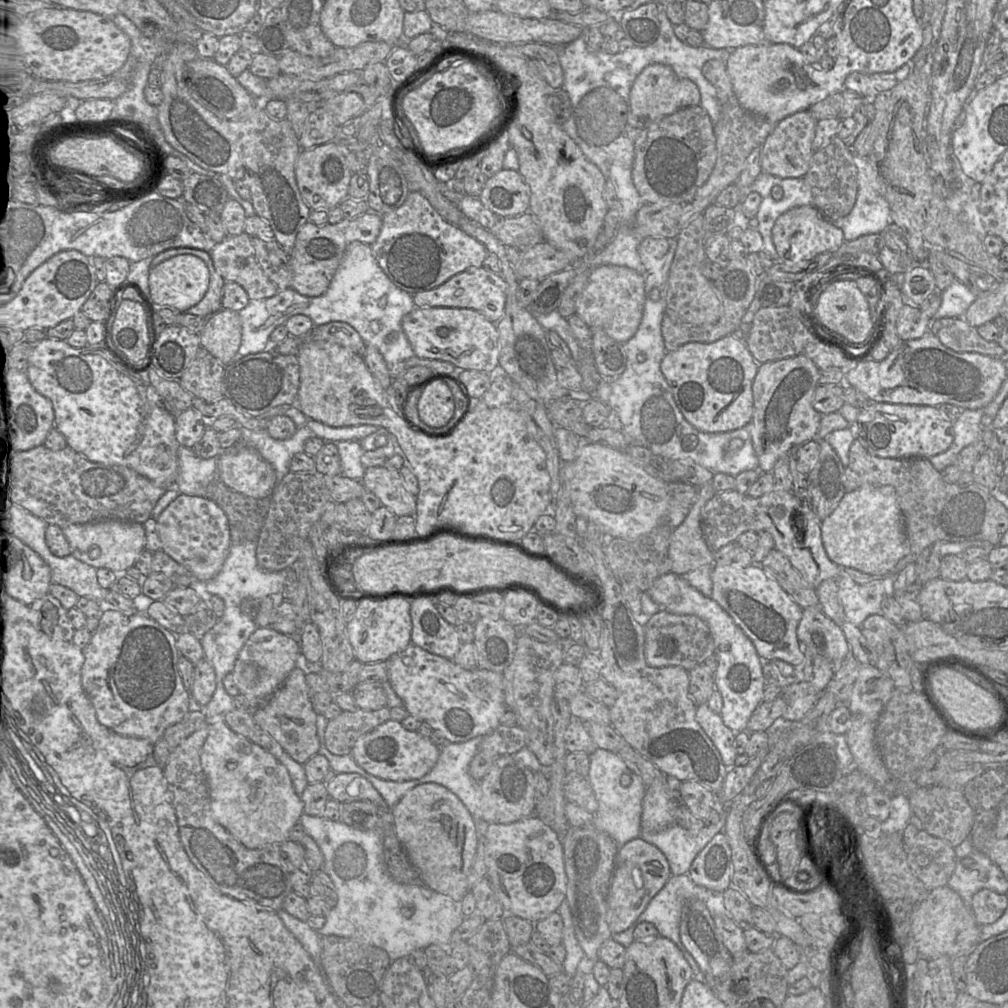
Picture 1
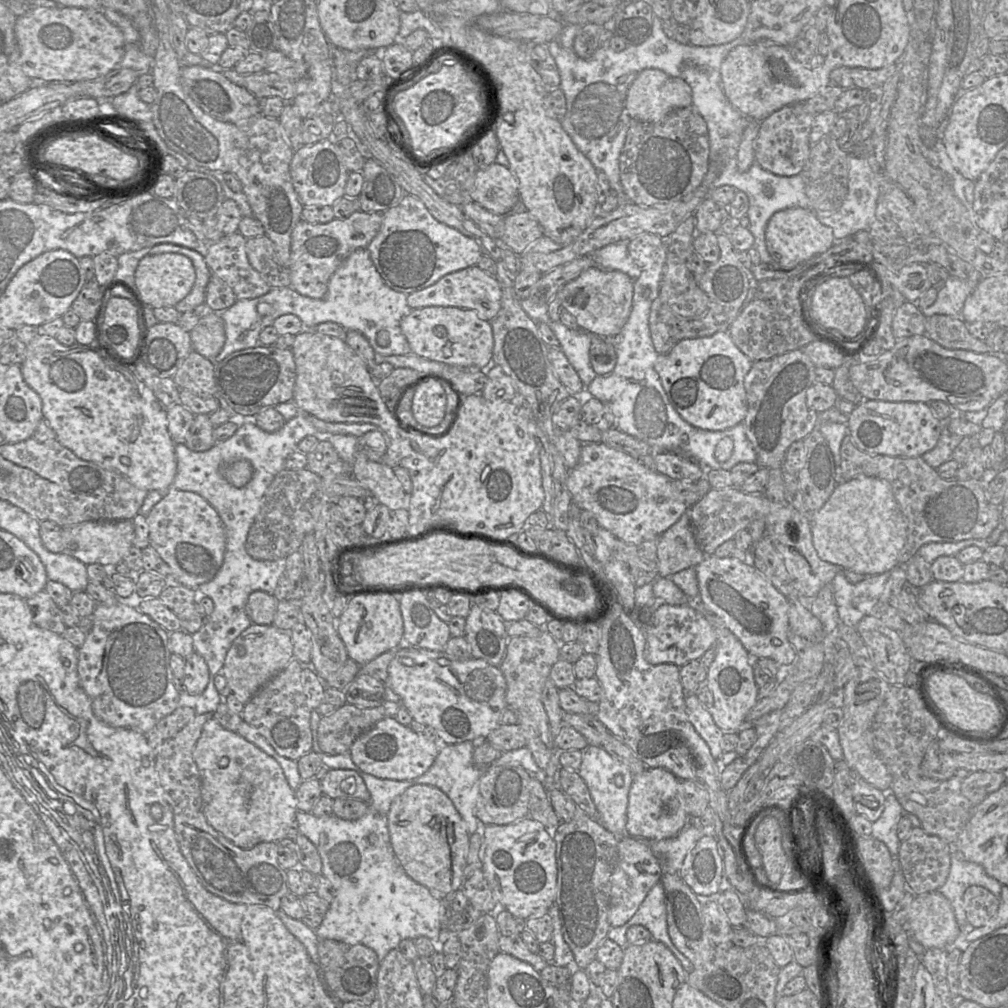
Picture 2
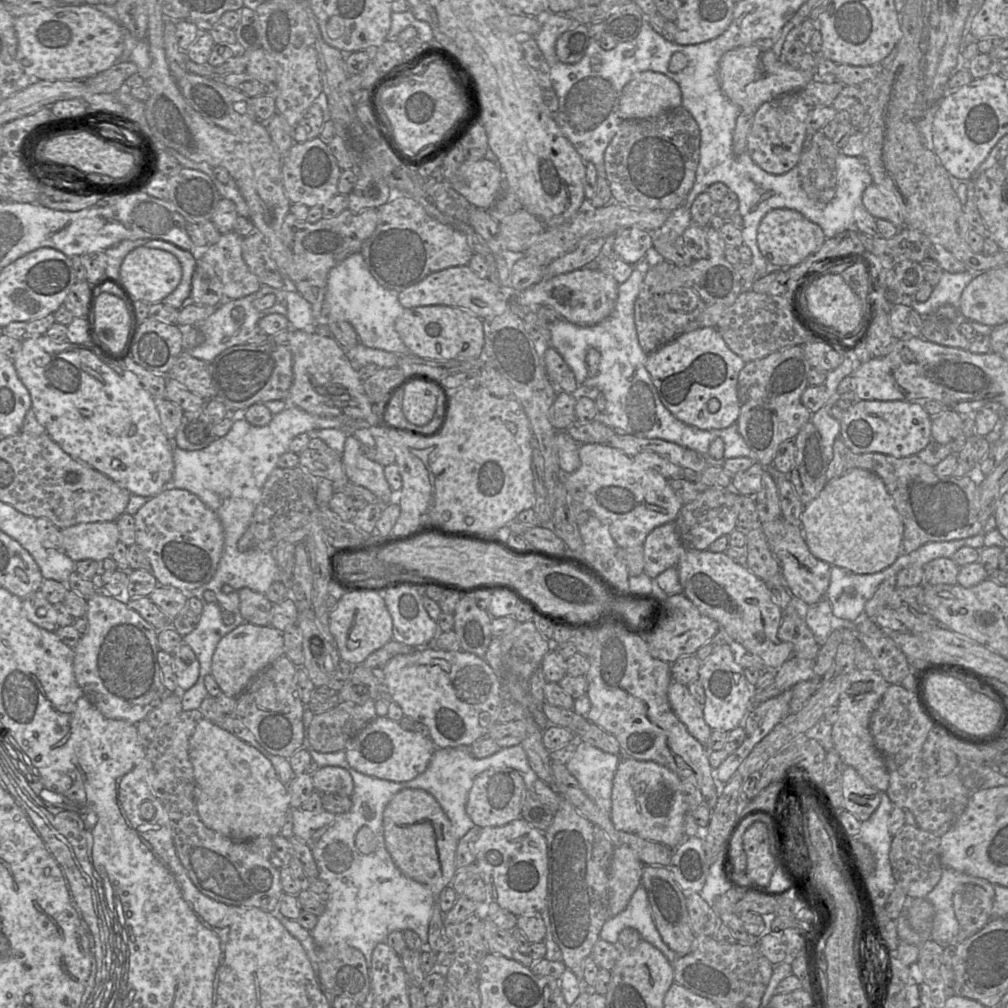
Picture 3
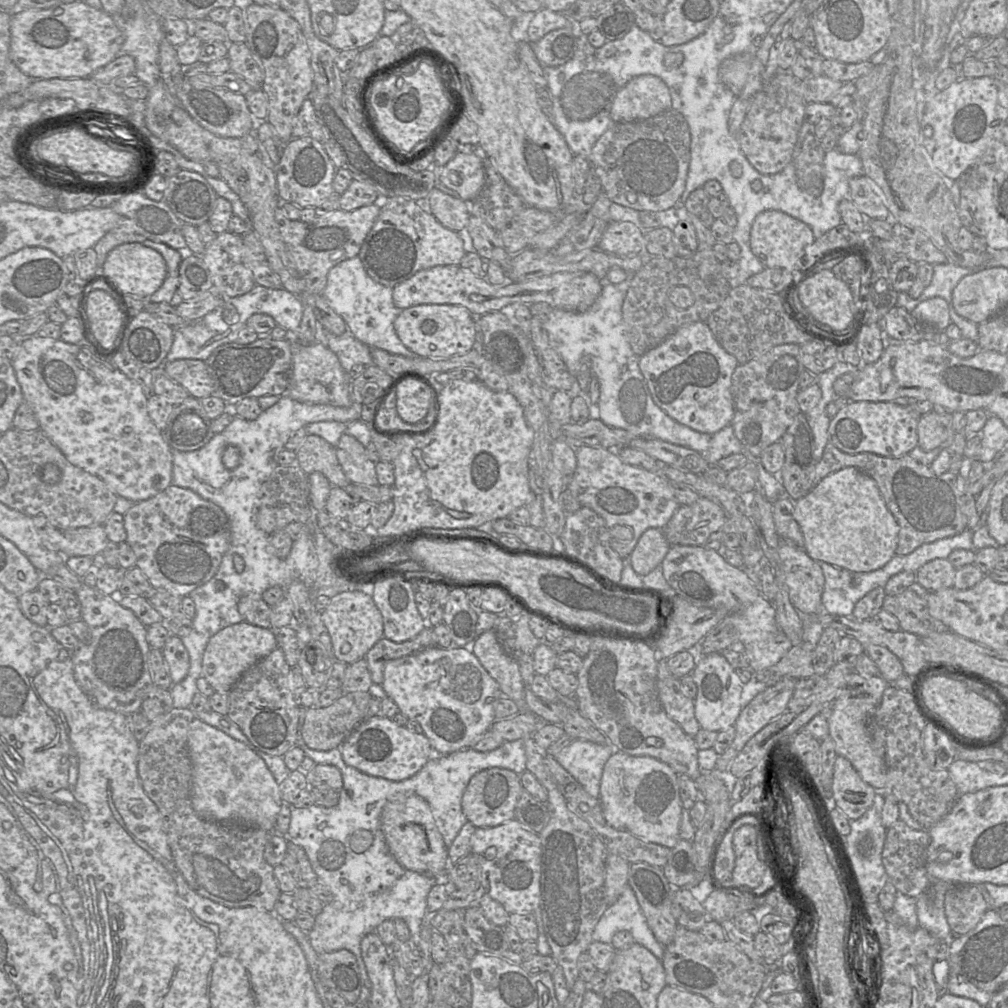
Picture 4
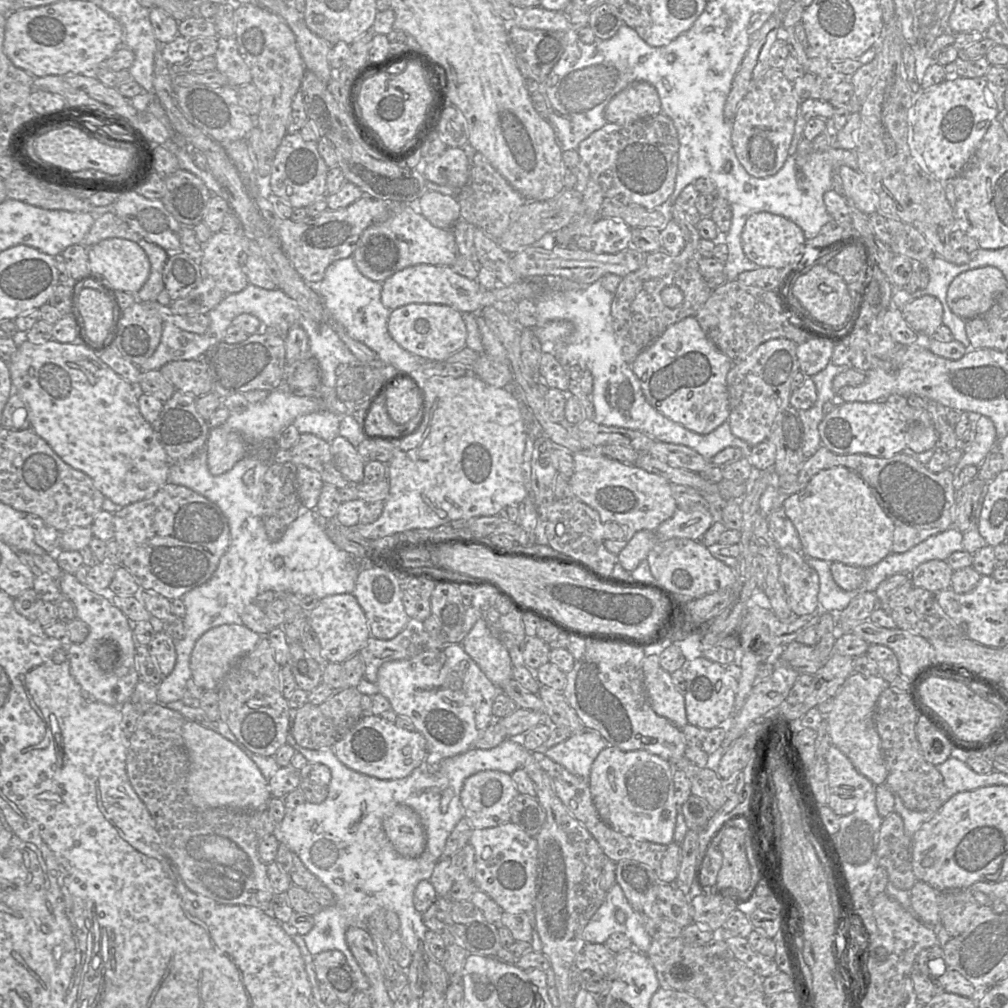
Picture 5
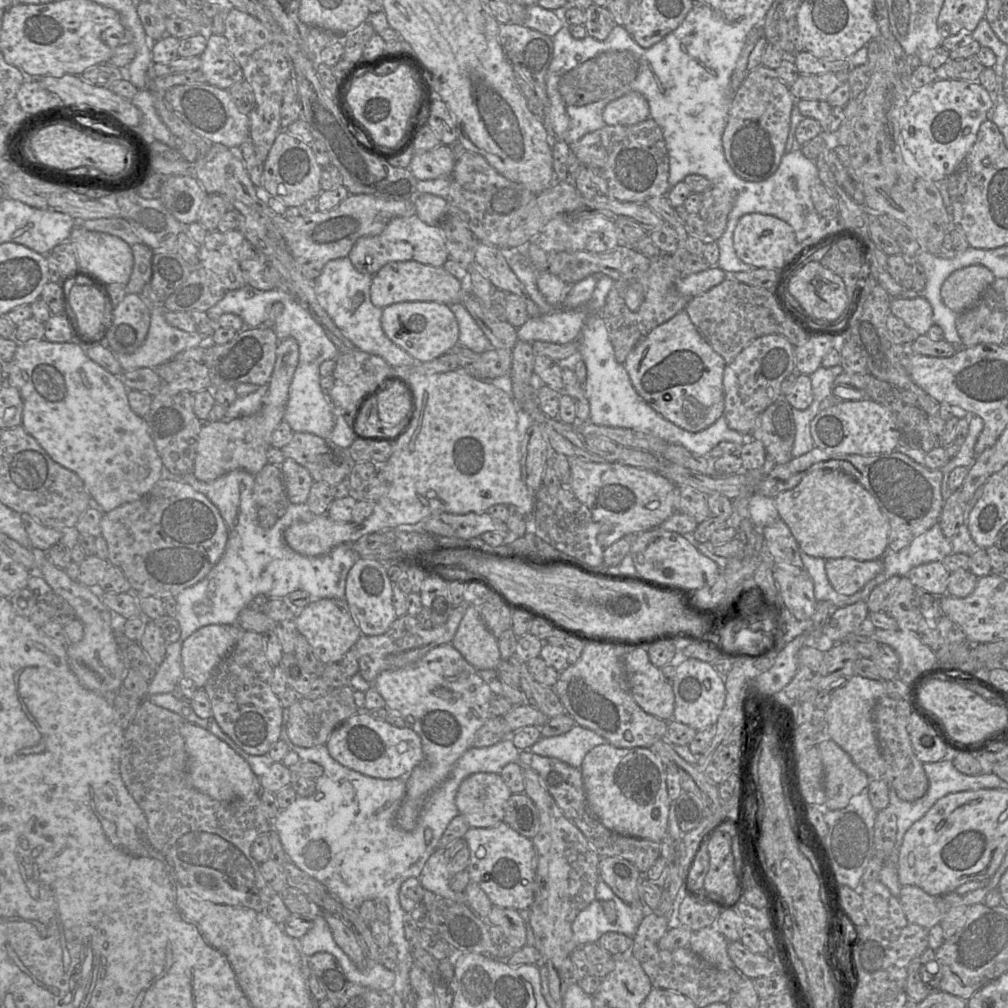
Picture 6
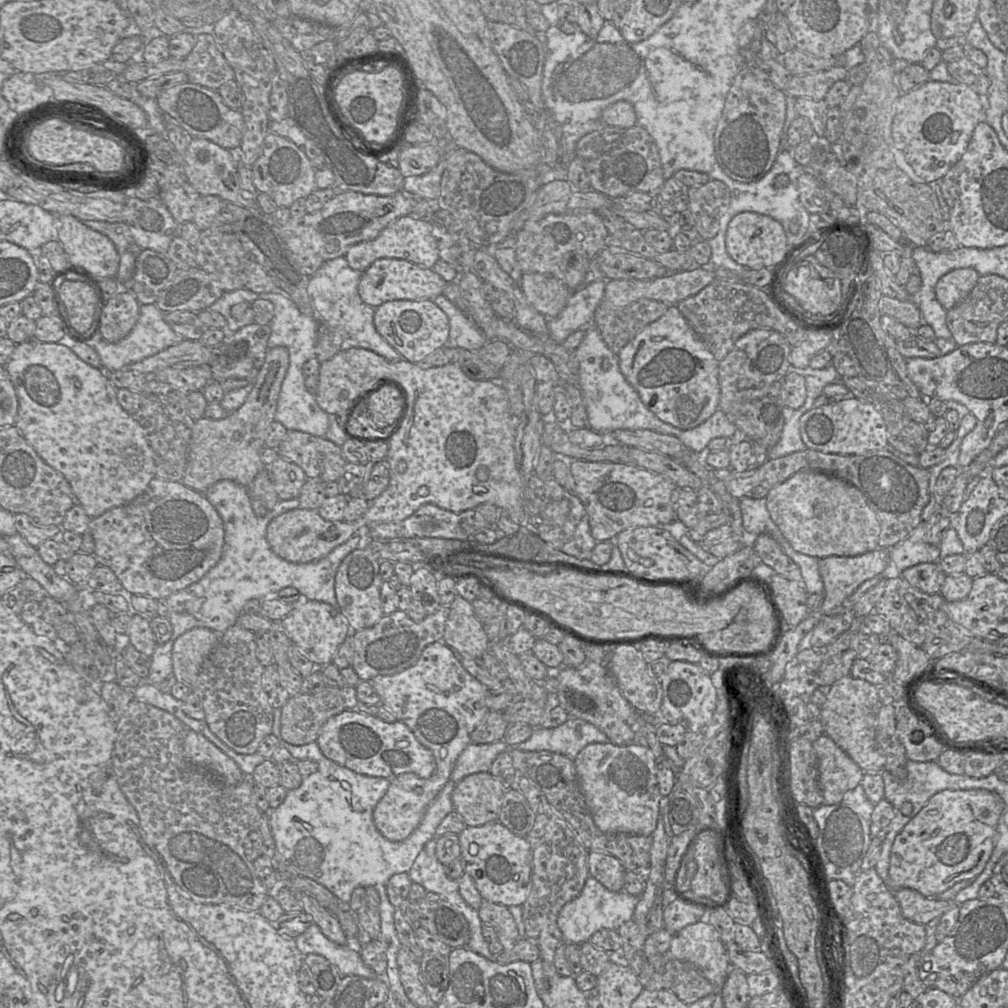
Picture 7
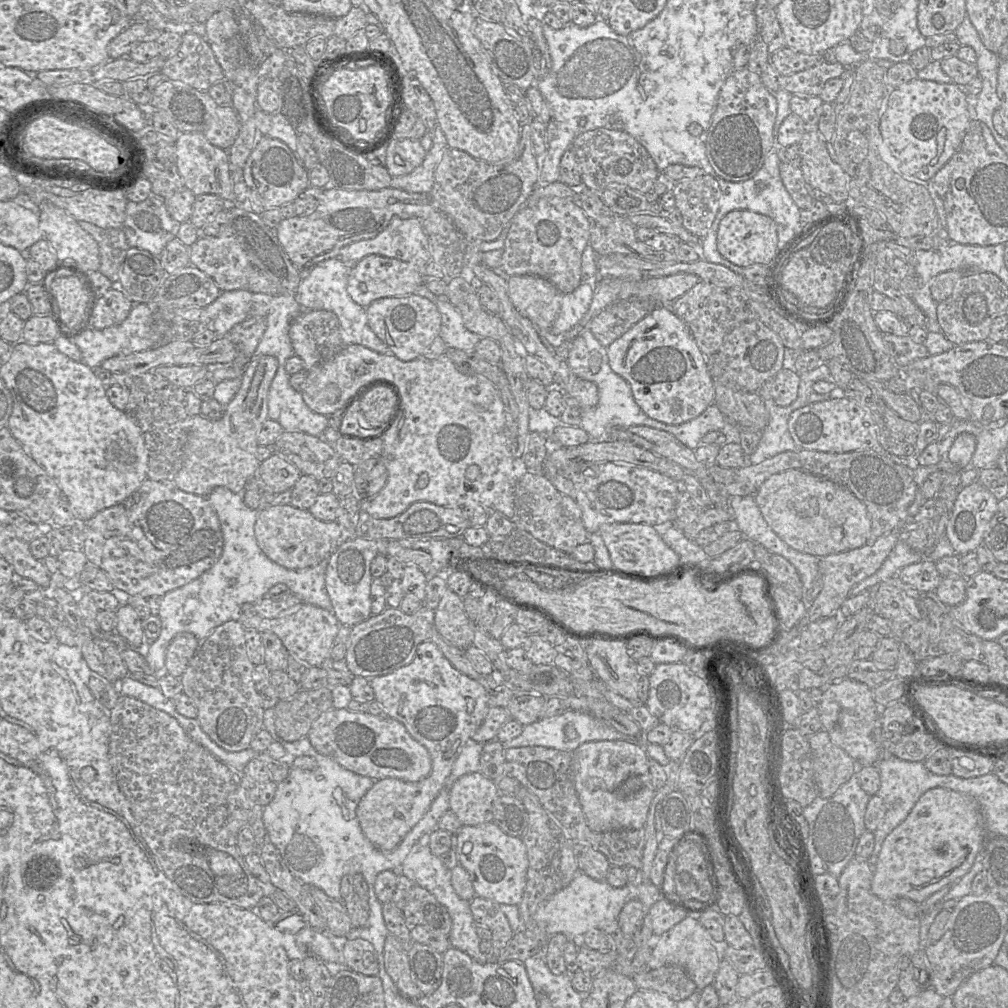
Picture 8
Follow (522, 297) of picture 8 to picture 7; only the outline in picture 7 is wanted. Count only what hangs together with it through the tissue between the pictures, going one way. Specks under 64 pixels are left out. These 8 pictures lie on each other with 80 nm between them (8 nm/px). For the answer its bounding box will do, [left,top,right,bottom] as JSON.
[519,273,572,319]

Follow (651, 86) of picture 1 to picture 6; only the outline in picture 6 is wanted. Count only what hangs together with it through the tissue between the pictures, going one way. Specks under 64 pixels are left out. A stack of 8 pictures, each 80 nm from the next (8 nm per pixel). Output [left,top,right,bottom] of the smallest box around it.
[602,92,649,125]

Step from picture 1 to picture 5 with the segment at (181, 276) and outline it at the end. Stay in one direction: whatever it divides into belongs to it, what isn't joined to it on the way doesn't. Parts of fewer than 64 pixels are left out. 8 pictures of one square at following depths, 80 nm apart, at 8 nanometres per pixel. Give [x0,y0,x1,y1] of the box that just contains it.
[88,238,151,293]

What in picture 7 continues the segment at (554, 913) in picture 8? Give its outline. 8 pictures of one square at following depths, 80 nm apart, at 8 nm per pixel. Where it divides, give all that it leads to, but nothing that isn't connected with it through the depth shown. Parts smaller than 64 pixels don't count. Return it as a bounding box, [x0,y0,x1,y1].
[557,877,639,944]

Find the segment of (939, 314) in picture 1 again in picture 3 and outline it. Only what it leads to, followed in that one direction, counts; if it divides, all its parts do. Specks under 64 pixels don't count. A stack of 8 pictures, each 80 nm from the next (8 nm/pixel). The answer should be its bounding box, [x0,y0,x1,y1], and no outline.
[906,271,982,316]

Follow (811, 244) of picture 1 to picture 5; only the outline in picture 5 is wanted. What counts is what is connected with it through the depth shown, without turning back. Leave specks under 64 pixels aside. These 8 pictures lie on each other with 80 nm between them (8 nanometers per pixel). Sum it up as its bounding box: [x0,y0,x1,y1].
[741,212,806,269]

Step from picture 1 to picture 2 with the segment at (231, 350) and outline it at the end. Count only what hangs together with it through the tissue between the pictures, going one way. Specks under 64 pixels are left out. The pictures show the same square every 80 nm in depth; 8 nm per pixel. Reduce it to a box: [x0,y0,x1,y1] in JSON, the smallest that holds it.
[189,312,226,359]

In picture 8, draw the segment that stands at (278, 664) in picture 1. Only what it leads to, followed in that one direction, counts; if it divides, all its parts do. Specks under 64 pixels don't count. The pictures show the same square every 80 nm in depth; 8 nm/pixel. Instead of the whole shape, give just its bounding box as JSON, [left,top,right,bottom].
[165,633,200,678]

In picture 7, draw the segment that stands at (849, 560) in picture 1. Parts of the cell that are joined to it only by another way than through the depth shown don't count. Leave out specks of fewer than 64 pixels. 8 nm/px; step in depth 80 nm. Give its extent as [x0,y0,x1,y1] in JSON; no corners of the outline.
[765,471,880,558]

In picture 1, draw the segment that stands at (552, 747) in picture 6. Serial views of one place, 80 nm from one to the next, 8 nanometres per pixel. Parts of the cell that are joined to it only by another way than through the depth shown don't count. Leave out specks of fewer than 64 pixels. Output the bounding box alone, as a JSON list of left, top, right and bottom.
[587,748,647,846]

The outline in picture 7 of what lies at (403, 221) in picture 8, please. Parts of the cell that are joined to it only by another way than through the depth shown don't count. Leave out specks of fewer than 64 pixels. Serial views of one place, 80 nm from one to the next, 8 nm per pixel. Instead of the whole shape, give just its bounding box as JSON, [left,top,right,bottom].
[345,216,439,273]

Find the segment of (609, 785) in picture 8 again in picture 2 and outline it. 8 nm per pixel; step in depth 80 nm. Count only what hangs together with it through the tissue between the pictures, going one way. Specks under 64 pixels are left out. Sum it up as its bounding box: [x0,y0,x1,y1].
[627,768,687,841]

